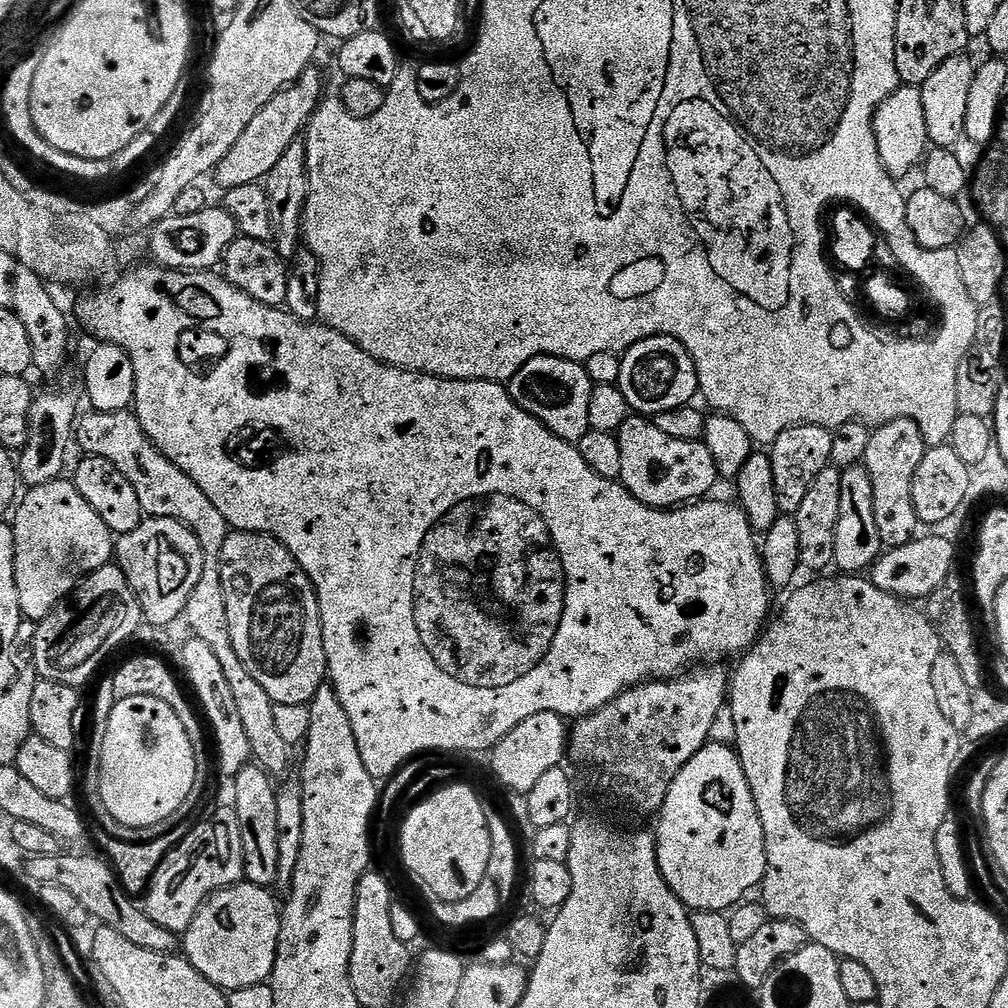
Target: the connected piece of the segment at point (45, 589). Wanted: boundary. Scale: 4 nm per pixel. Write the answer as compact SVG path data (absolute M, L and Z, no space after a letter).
M71 479L46 482L37 488L28 488L25 493L15 509L16 520L11 521L16 543L14 574L21 617L39 622L52 613L57 604L71 597L83 577L97 572L113 559L114 533L94 514L90 502L82 498Z

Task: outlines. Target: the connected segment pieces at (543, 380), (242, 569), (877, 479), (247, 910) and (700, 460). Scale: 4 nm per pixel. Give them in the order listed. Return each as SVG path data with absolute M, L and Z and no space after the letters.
M536 356L530 362L526 362L526 366L522 366L522 370L518 370L518 374L514 374L512 380L507 381L506 387L517 406L538 418L558 438L579 442L590 431L590 394L594 385L583 363L564 360L560 356Z
M229 531L220 559L222 590L226 594L226 618L230 622L230 638L238 658L254 674L258 686L270 694L273 704L309 705L314 694L326 682L328 663L322 642L320 603L310 578L298 562L273 536L264 532Z
M891 420L879 425L866 446L863 466L870 474L874 486L874 516L878 521L878 534L882 534L885 549L904 546L915 540L922 525L914 504L914 476L930 445L913 420Z
M241 882L233 884L230 888L221 888L205 900L204 905L200 907L200 913L194 918L194 922L190 922L187 932L182 936L183 955L194 966L194 970L198 970L198 974L202 974L222 990L262 984L271 977L280 941L282 919L281 905L276 905L272 894L267 888Z
M639 414L629 416L618 435L622 446L622 474L619 483L623 484L630 494L634 494L634 498L638 498L643 504L649 504L651 508L671 510L699 501L711 493L708 491L715 486L716 480L718 481L714 458L708 447L699 440L670 438L670 434L662 434L662 430L658 430L655 422Z

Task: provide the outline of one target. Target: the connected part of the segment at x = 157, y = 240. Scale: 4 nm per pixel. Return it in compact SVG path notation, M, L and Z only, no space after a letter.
M223 206L180 215L173 214L166 220L160 220L150 230L147 239L149 238L148 248L156 259L153 261L159 267L178 268L181 272L215 269L223 261L226 249L236 241L238 229L234 218Z

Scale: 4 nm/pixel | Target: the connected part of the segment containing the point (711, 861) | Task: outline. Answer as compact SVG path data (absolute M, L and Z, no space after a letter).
M707 743L674 778L659 810L660 825L654 828L656 857L662 878L670 890L692 912L722 912L736 908L747 897L752 887L764 879L768 868L766 842L758 806L750 790L750 782L736 755L735 747L727 744Z

